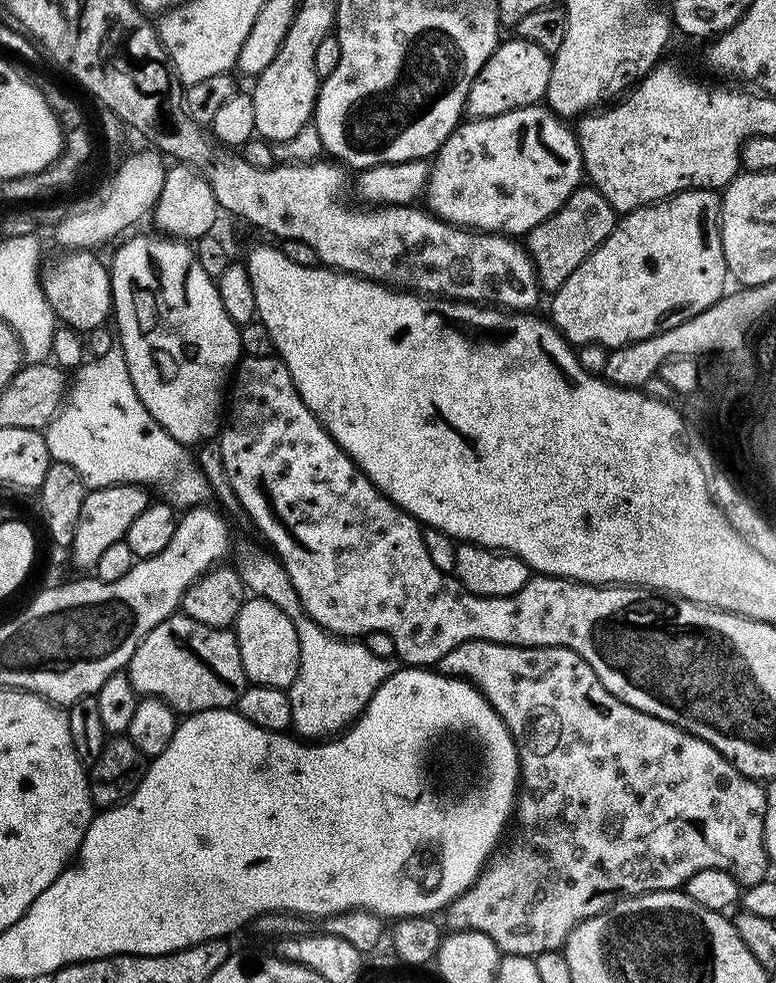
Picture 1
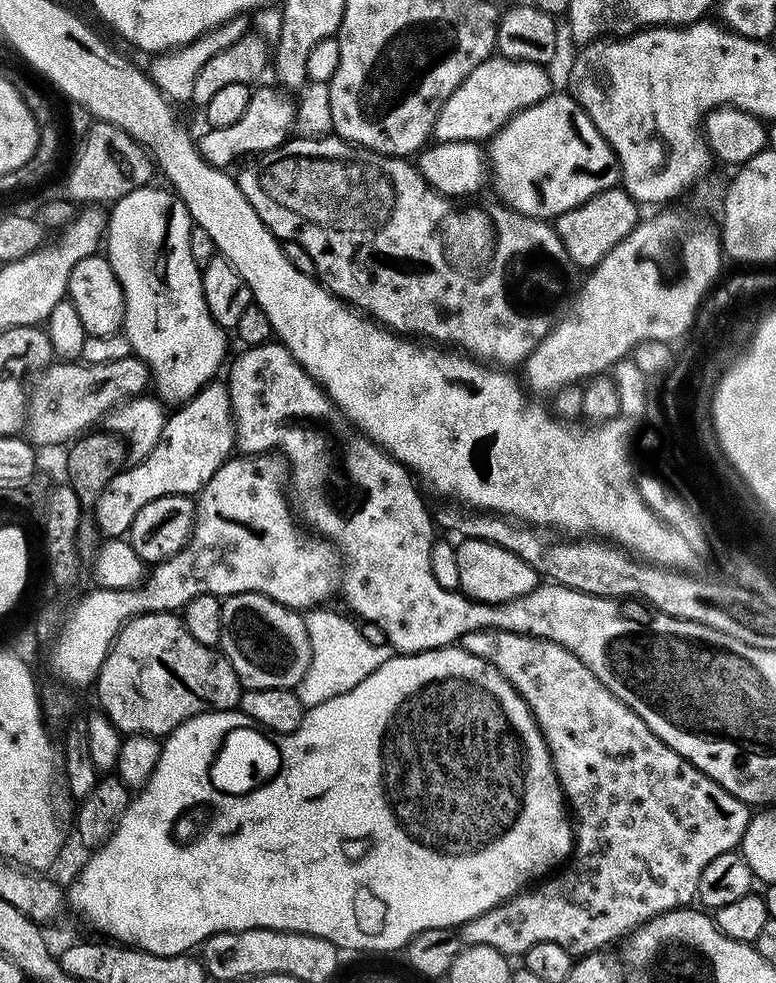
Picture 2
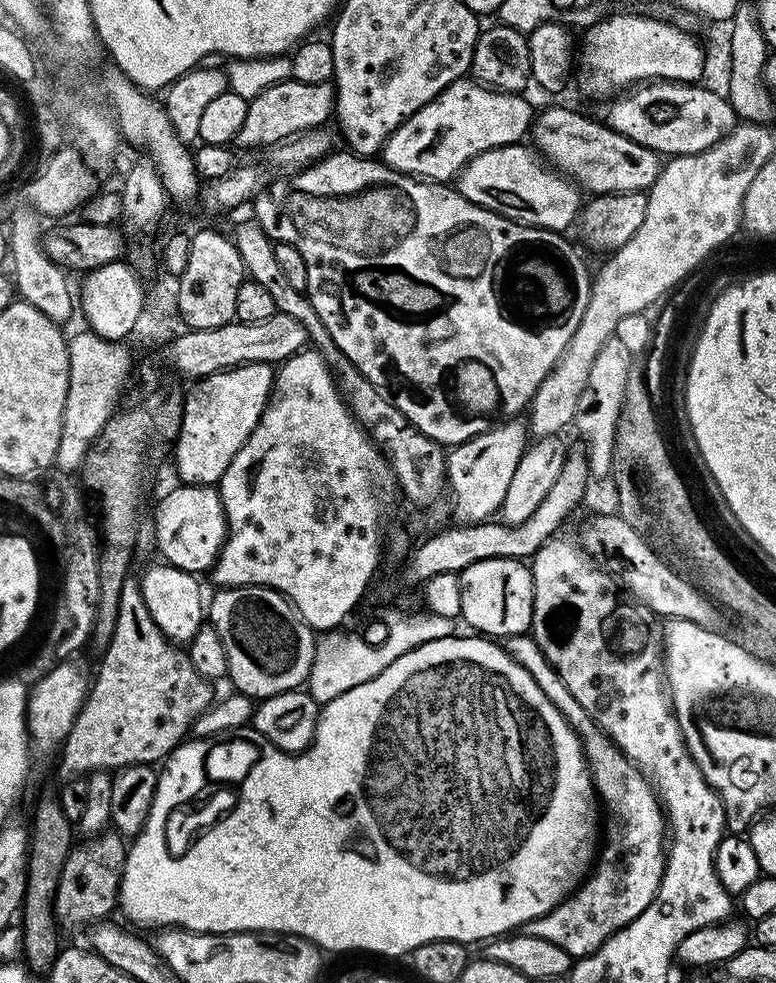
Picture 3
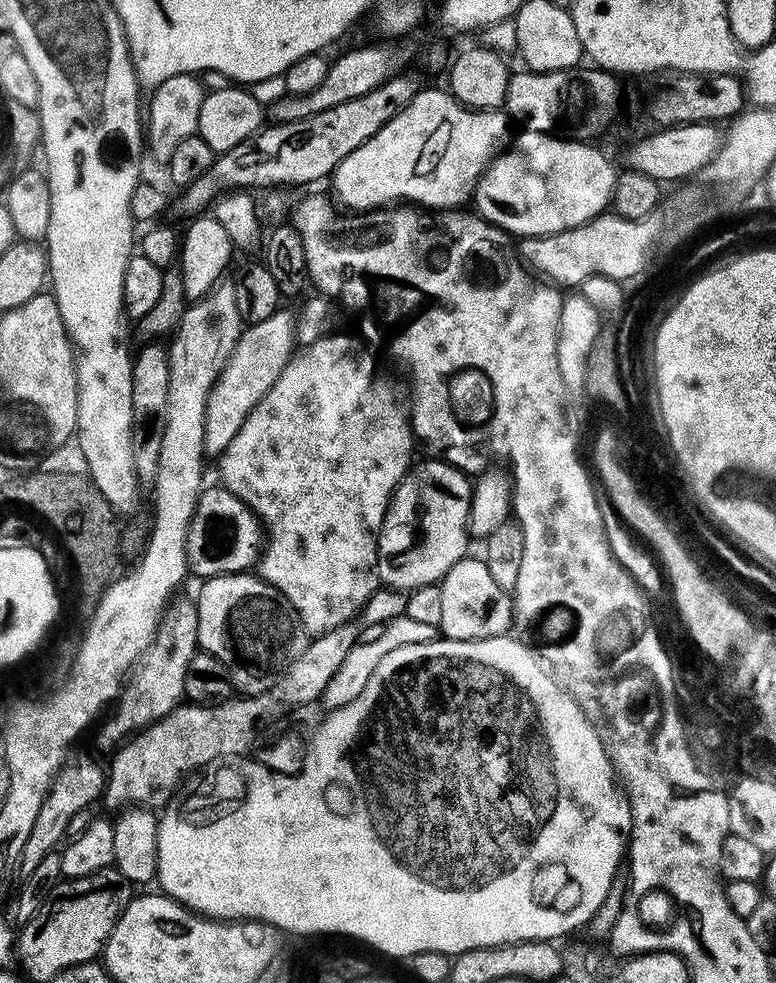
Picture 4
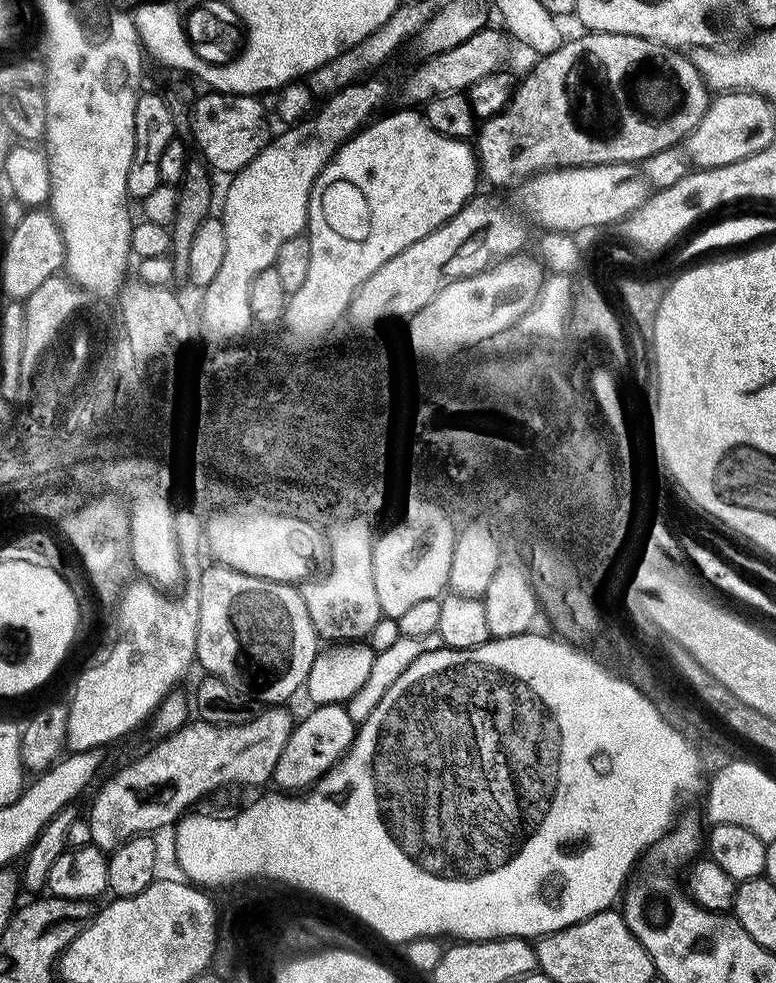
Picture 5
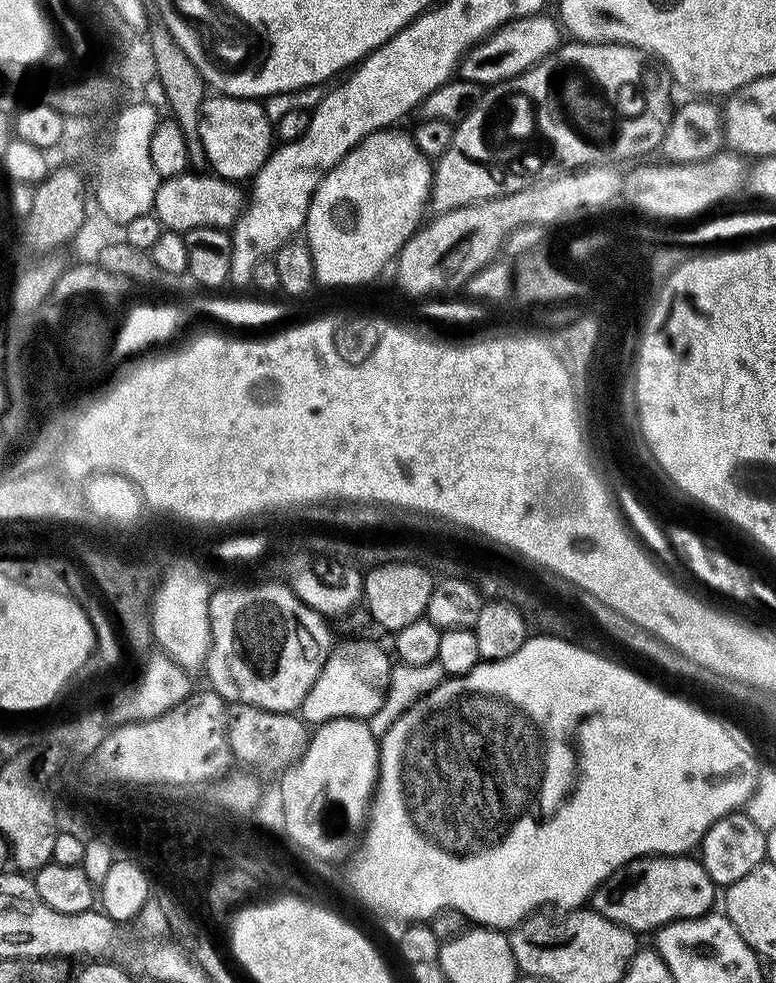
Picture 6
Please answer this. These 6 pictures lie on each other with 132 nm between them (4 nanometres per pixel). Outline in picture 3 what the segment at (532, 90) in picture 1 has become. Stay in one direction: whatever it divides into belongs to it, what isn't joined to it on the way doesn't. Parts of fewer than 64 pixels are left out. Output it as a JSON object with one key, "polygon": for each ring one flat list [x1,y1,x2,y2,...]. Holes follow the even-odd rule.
{"polygon":[[461,78,456,80,450,86,446,86,446,90,442,90,442,94,438,94,431,100,426,106,422,106,422,110,418,110,413,116,406,122,402,122,402,126,398,126,398,130,394,130,392,137,385,142,382,149,383,163,389,164,394,170,399,172,407,172,410,176,417,178,423,178,428,182,448,182,453,178,459,176,462,169,464,169,469,160,473,160,478,154,482,154,486,150,491,148,501,148,507,144,521,143,529,135,530,129,534,123,534,111,532,112,532,104,527,100,527,95,518,92,503,92,497,91,492,87,488,87,485,84,477,83,472,78]]}

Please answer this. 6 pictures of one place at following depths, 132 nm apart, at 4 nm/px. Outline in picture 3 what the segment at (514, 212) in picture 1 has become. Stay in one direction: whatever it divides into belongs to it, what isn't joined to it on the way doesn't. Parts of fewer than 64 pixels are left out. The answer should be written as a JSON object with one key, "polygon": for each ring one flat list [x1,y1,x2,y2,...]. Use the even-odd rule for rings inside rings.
{"polygon":[[548,108,535,117,530,129,530,144,553,169,572,181,576,187,592,196,605,196,611,192,648,192,659,177,662,160,657,153,643,148,638,142,618,134,607,123,591,120,572,108]]}

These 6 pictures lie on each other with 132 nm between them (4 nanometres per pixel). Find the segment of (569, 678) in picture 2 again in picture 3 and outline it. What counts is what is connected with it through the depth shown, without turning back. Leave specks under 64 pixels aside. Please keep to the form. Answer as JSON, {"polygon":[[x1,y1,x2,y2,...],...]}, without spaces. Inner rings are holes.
{"polygon":[[531,635,507,637,506,650,512,655,514,662,518,662,532,675,534,682,542,686,546,698,550,698,550,702,558,706,560,713,568,719,569,726,580,737,580,743,584,746,584,758,588,761,588,771,599,803,602,805,602,843,599,845,598,855,595,857,590,874,580,881,579,888,572,895,564,897,564,901,554,906,554,910,524,925,522,932,526,936,546,938,546,942,554,942,554,946,562,946,562,950,566,950,566,954,574,958,588,956,594,950,598,950,598,946,602,946,602,942,610,939,620,928,625,928,630,922,634,922,634,918,638,918,638,914,642,914,642,910,646,910,646,906,650,906,650,902,656,897,666,863,665,809,649,777,625,756,622,749,612,743,607,732,592,719,586,709,579,705,578,699,574,698,574,694,563,684,562,678,543,656,542,650,533,642]]}

